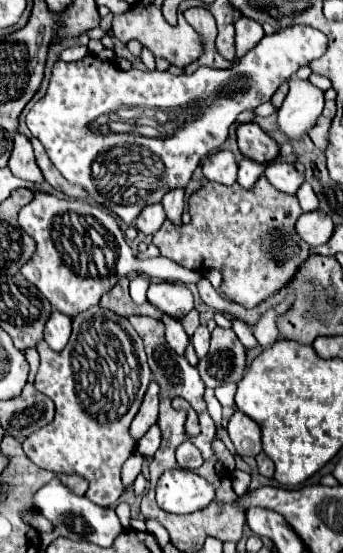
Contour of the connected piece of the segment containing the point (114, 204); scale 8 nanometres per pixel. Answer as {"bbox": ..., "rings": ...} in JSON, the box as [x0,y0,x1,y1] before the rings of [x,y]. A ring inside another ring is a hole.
{"bbox":[27,25,327,225],"rings":[[[293,25],[273,35],[265,35],[257,43],[257,47],[253,47],[245,57],[241,57],[231,69],[225,69],[225,71],[199,67],[195,73],[182,74],[179,77],[171,73],[161,73],[161,71],[151,71],[151,73],[139,71],[139,69],[119,71],[115,63],[101,61],[93,53],[89,53],[85,59],[77,63],[57,61],[53,67],[47,95],[41,101],[37,101],[27,113],[27,127],[31,135],[43,143],[51,163],[61,171],[61,175],[67,181],[85,187],[91,199],[105,205],[109,211],[117,213],[129,225],[143,211],[143,207],[159,203],[165,191],[169,191],[169,187],[187,185],[199,161],[227,141],[229,127],[235,123],[235,117],[241,111],[255,109],[257,105],[269,101],[273,93],[279,89],[279,85],[289,81],[299,67],[309,65],[315,57],[321,57],[325,51],[327,51],[325,35],[321,35],[317,29],[311,29],[307,25]],[[91,123],[95,125],[101,123],[101,129],[109,129],[109,131],[105,133],[95,131],[91,129]],[[139,125],[155,127],[159,137],[127,135],[127,133],[137,133]],[[111,149],[123,149],[123,155],[103,155]]]}

